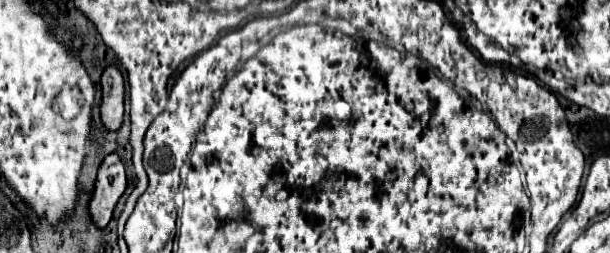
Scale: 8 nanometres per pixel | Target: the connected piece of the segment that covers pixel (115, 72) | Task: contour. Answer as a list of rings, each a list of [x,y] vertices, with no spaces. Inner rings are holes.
[[[107,67],[101,75],[101,121],[107,131],[119,131],[123,123],[123,77],[117,67]]]

